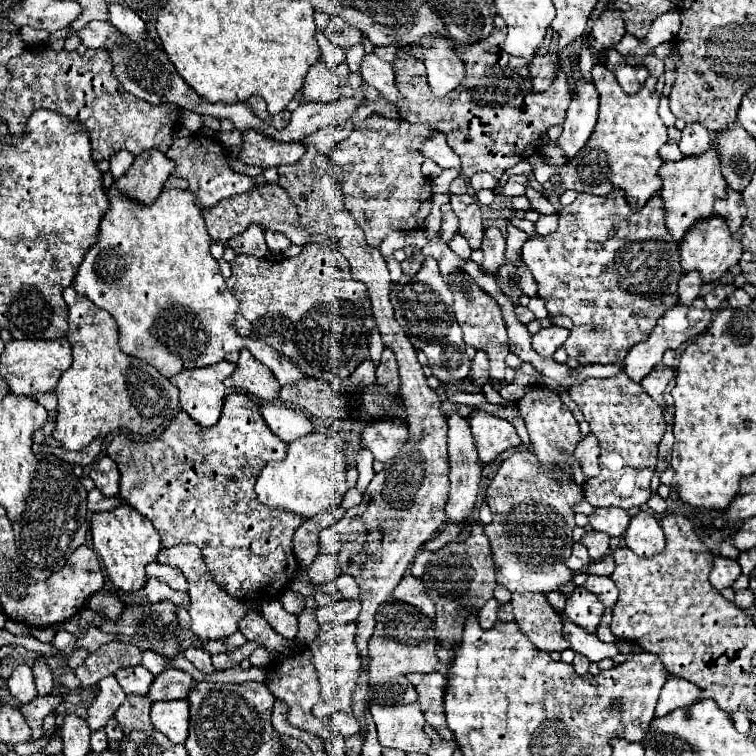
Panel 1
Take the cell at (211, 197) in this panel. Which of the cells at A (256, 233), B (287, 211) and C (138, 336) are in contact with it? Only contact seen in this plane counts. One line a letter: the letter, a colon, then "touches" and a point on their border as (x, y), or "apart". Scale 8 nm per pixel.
A: apart
B: touches (230, 196)
C: touches (195, 198)

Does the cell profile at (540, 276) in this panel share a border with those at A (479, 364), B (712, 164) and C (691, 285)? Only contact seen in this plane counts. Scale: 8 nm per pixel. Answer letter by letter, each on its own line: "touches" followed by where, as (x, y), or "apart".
A: apart
B: touches (664, 221)
C: touches (677, 288)

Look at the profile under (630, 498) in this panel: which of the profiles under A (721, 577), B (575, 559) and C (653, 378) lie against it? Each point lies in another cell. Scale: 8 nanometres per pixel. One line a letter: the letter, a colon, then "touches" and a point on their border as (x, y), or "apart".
A: apart
B: apart
C: touches (650, 396)

